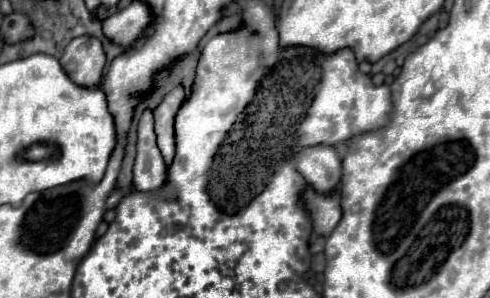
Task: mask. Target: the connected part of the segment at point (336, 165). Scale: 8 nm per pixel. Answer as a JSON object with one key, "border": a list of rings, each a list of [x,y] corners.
{"border":[[[330,145],[306,147],[302,153],[298,153],[294,163],[306,183],[320,193],[330,193],[342,175],[342,161],[336,149]]]}

